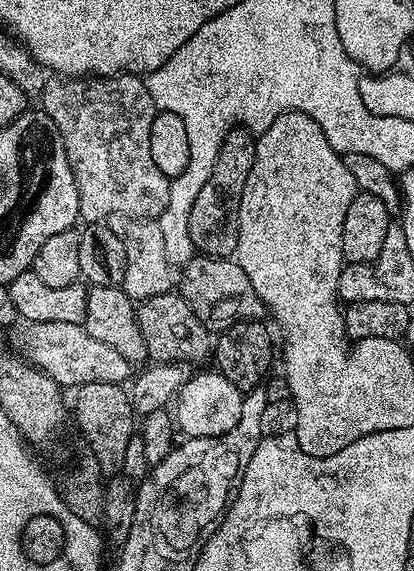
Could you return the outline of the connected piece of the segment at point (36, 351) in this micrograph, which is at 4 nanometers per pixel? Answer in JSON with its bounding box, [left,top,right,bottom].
[20,322,133,388]

